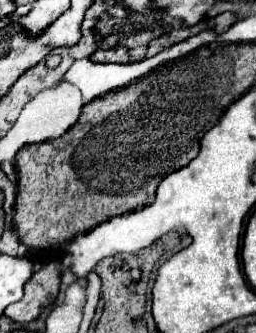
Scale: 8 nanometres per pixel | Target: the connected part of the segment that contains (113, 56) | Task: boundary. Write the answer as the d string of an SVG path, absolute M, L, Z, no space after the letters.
M116 45L114 48L108 50L97 49L90 59L99 63L123 63L129 62L129 56L127 55L127 49L121 45Z

